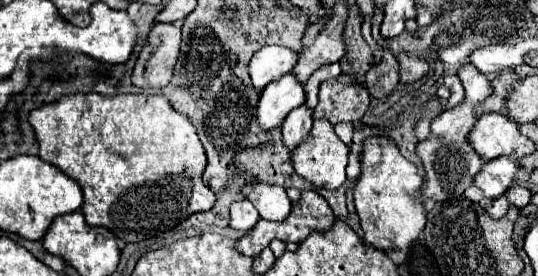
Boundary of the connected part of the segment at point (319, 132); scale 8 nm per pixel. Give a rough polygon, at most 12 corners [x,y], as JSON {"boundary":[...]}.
{"boundary":[[315,120],[291,152],[295,172],[317,188],[345,182],[349,148]]}

